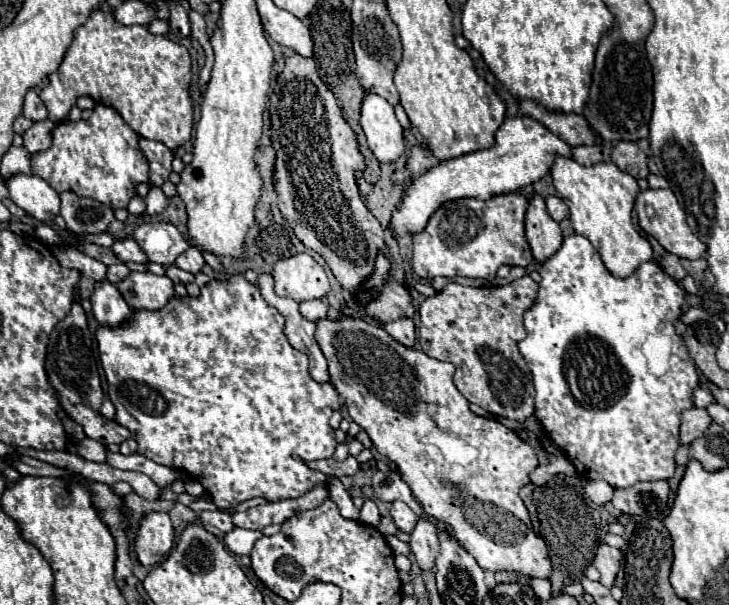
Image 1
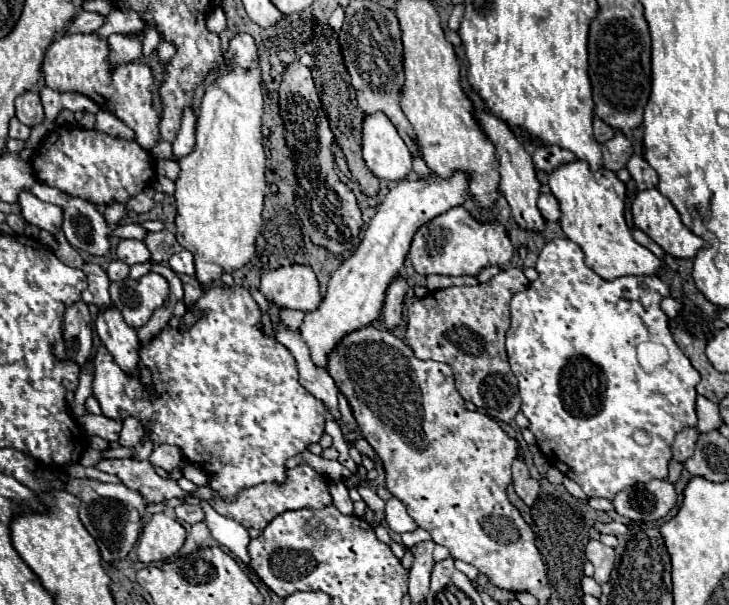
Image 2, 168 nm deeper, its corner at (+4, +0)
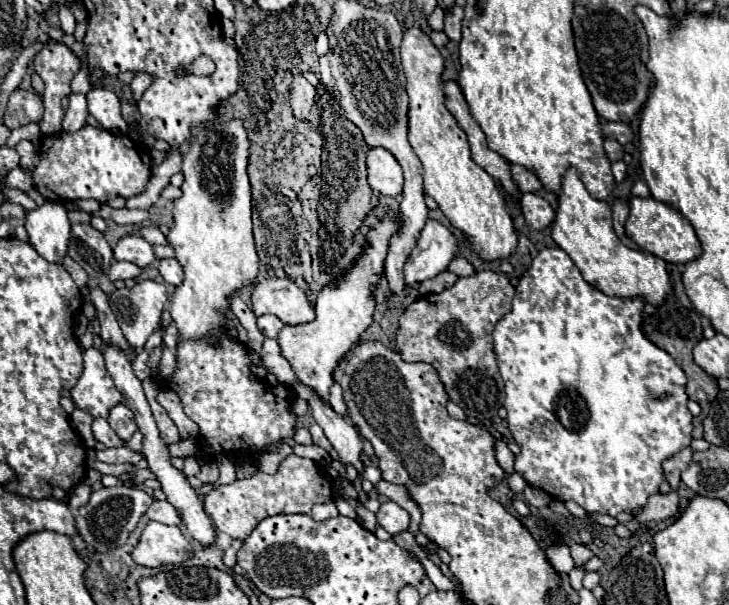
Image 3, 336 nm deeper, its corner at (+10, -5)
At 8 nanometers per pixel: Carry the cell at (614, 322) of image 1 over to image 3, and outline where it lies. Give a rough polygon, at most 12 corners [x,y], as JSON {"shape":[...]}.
{"shape":[[542,249],[494,329],[516,471],[638,511],[692,441],[642,297]]}

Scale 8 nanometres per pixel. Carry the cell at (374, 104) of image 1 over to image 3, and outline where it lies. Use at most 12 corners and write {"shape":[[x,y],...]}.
{"shape":[[370,147],[368,185],[374,193],[396,197],[404,177],[388,149]]}

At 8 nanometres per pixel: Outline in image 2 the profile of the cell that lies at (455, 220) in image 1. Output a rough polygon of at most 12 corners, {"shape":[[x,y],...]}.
{"shape":[[462,206],[416,232],[408,258],[428,274],[476,276],[506,264],[502,226]]}

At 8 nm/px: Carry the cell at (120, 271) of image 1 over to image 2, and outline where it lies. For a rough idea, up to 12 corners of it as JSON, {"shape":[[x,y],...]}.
{"shape":[[120,260],[108,266],[110,280],[128,278],[130,266]]}

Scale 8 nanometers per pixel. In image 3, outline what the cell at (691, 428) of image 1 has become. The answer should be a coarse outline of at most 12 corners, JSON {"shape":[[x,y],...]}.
{"shape":[[684,447],[664,461],[666,481],[674,491],[680,473],[692,461],[692,449]]}

